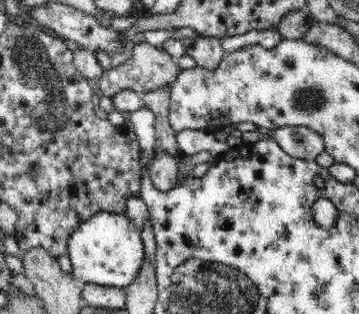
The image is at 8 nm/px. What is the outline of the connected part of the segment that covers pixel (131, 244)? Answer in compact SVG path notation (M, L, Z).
M99 212L82 223L68 239L68 256L72 275L78 283L105 287L129 288L136 281L144 264L145 248L140 231L126 214Z

